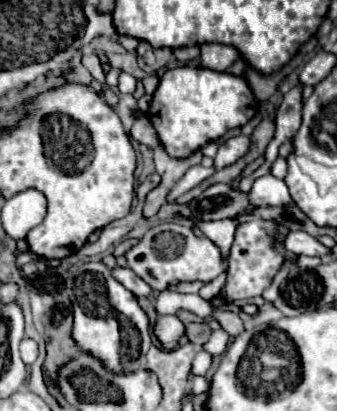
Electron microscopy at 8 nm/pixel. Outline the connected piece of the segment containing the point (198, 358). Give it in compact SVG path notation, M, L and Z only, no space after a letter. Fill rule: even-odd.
M201 349L201 351L195 355L195 361L193 361L193 375L205 375L207 369L211 367L211 361L213 361L213 357L211 357L207 351Z

